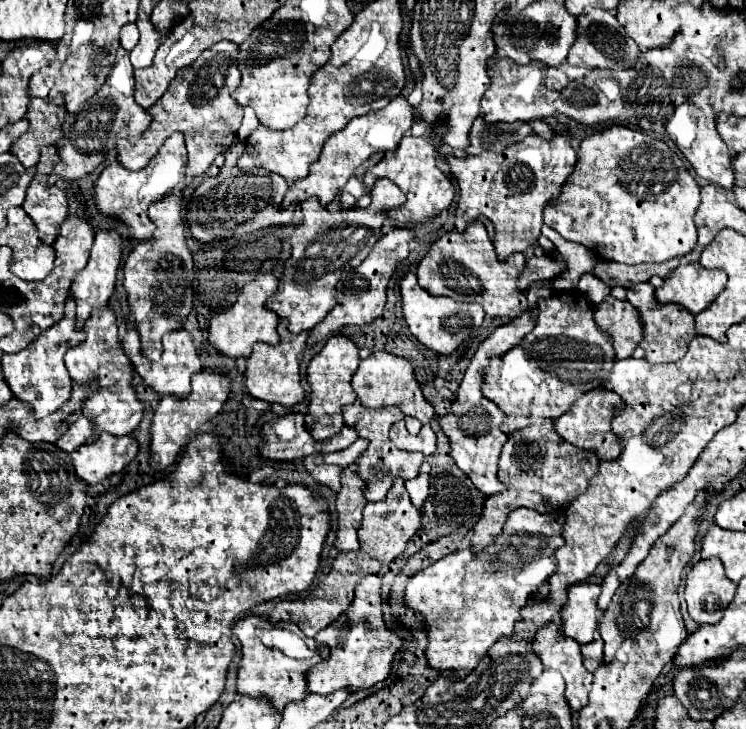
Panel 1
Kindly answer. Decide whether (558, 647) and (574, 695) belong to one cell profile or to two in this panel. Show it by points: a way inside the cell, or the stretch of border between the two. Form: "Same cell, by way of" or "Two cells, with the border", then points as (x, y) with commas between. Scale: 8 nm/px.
Same cell, by way of (564, 644), (579, 678)

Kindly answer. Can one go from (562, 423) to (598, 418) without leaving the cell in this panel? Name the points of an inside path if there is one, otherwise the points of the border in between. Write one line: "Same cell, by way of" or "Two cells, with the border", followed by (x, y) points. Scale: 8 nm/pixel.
Same cell, by way of (597, 420)

